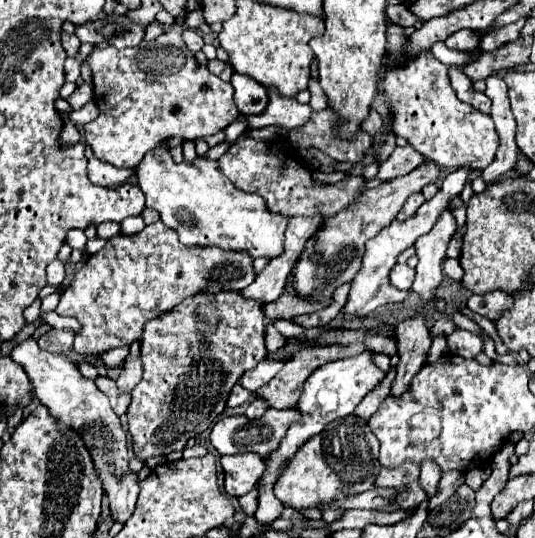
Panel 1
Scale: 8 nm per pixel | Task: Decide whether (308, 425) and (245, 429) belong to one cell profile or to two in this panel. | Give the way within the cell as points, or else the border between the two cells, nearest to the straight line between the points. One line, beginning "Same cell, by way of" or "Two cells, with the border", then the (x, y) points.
Two cells, with the border (265, 459), (269, 459), (271, 454), (274, 454), (280, 448), (283, 438), (287, 435), (287, 430), (295, 422), (301, 420), (302, 412), (296, 408)

